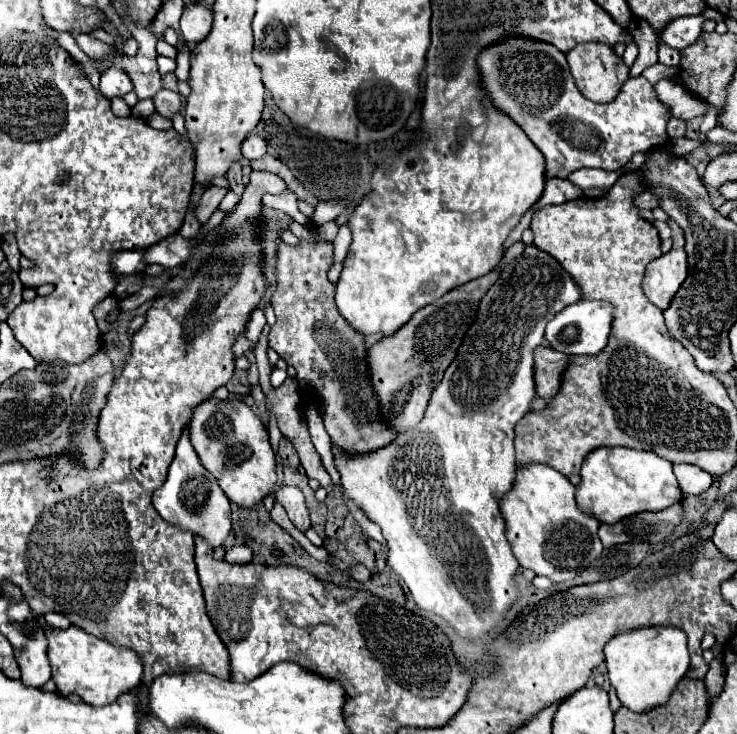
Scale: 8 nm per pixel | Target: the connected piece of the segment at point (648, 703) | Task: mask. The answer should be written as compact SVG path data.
M647 626L619 632L605 646L605 664L621 704L633 712L645 712L665 704L677 682L689 670L687 634L675 626Z

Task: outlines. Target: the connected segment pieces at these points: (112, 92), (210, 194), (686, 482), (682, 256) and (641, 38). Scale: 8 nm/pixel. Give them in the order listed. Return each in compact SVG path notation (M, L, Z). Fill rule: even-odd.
M109 68L107 72L101 74L101 88L99 90L105 98L113 98L113 96L125 96L127 92L133 90L133 86L131 86L131 78L127 76L127 72Z
M209 186L203 194L203 198L199 200L197 208L195 208L195 214L197 214L197 220L201 224L205 224L209 220L209 216L219 208L219 202L225 198L225 194L229 192L229 188L221 188L221 186Z
M675 464L673 470L685 494L703 494L713 484L713 476L693 464Z
M671 250L647 266L643 278L645 296L659 310L665 310L685 278L687 278L687 252Z
M641 20L633 22L631 36L633 36L635 44L639 46L639 56L637 56L637 60L631 68L631 74L639 76L645 68L649 68L649 66L658 62L657 46L659 46L659 38L651 30L651 26L647 22L641 22Z

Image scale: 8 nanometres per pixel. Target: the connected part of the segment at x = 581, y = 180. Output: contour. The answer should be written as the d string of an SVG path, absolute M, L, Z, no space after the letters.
M583 168L579 172L571 172L571 176L567 176L567 180L571 184L575 184L581 190L587 188L611 188L617 178L621 176L623 170L615 170L615 172L603 172L603 170L593 170L593 168Z

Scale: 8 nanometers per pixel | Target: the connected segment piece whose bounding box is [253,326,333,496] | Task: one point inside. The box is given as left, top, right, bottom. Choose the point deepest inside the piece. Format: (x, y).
(286, 399)

